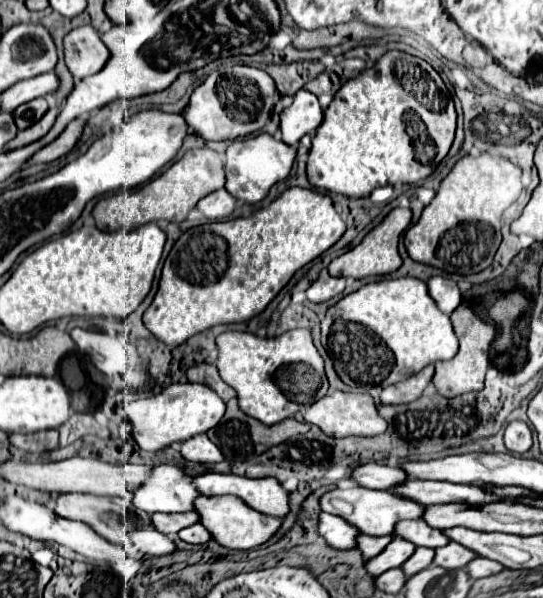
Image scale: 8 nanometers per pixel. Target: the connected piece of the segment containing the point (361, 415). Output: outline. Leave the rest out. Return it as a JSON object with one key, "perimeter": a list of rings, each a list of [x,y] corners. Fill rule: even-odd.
{"perimeter":[[[329,392],[319,402],[315,402],[305,414],[309,424],[319,426],[327,436],[345,438],[345,436],[379,436],[387,430],[387,422],[377,414],[375,402],[369,394],[347,394],[347,392]]]}

